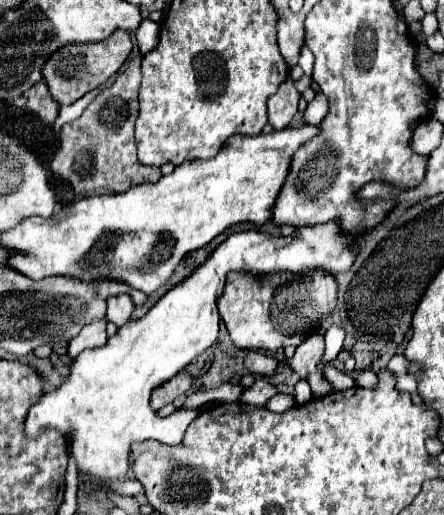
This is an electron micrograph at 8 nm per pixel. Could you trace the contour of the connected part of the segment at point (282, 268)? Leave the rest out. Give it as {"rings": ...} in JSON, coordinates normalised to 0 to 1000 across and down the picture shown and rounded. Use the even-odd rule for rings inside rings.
{"rings":[[[768,429],[664,445],[651,460],[615,460],[583,449],[520,452],[462,511],[381,561],[327,616],[286,623],[232,674],[178,685],[137,751],[97,763],[61,798],[56,849],[83,852],[97,833],[133,837],[151,849],[155,887],[173,899],[187,957],[200,969],[255,961],[259,953],[241,934],[286,930],[295,860],[349,852],[372,864],[403,864],[421,825],[444,810],[444,794],[399,794],[381,810],[358,810],[336,790],[336,771],[345,755],[408,724],[439,693],[489,666],[498,623],[489,577],[507,561],[511,534],[565,530],[583,542],[606,542],[628,530],[678,534],[696,522],[727,522],[759,538],[782,530],[800,511],[818,456],[782,452]]]}

